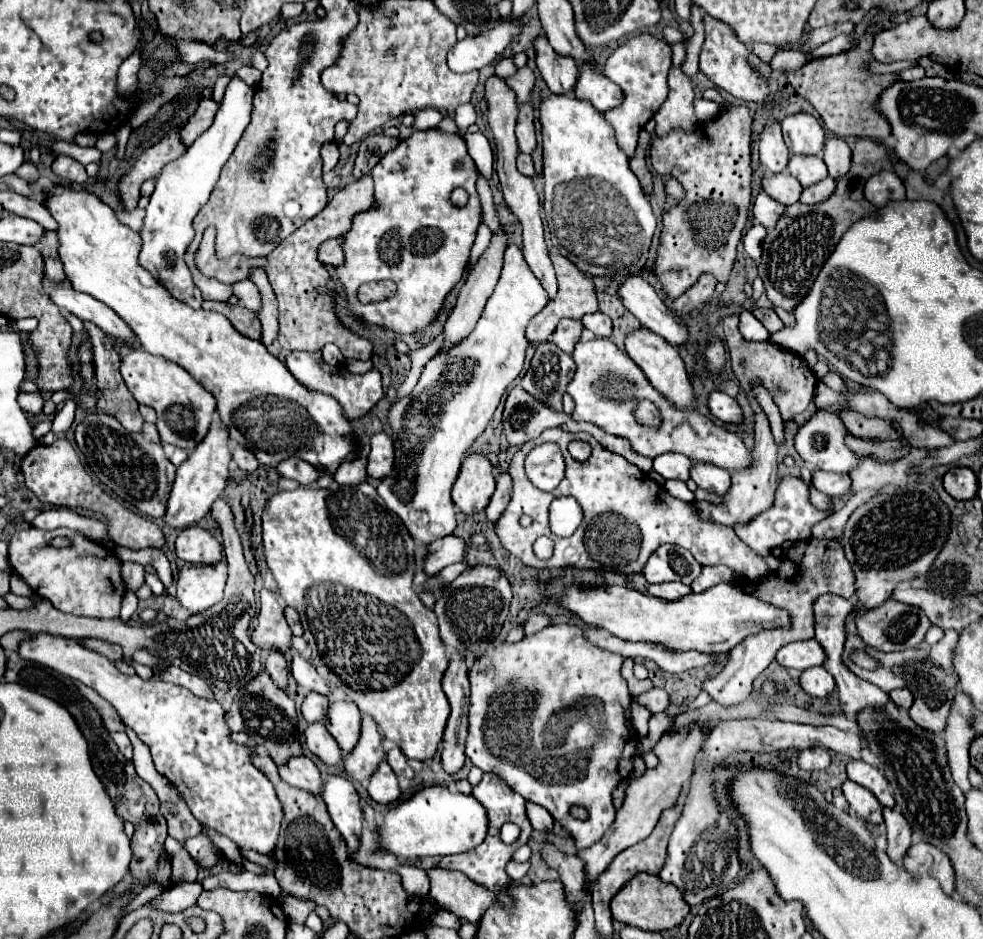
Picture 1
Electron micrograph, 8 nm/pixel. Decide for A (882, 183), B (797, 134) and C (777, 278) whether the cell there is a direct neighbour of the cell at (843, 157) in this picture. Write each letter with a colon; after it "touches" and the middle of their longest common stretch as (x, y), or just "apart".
A: apart
B: touches (823, 145)
C: touches (849, 165)

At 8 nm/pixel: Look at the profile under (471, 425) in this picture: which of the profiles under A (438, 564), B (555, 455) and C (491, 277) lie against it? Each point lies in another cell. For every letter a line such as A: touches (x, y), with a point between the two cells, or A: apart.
A: touches (440, 537)
B: apart
C: touches (484, 304)

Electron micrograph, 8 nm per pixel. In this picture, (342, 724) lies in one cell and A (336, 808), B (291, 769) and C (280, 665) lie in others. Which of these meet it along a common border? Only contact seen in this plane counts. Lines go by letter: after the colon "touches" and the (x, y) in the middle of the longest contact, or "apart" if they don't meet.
A: apart
B: apart
C: apart

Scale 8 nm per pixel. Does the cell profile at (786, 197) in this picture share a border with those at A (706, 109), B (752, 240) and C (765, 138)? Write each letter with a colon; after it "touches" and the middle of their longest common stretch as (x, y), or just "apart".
A: apart
B: apart
C: touches (775, 172)

